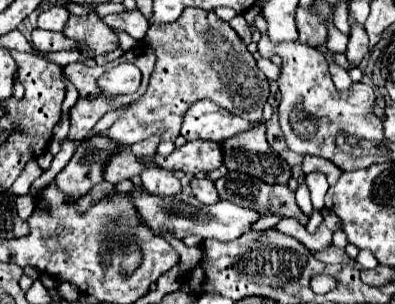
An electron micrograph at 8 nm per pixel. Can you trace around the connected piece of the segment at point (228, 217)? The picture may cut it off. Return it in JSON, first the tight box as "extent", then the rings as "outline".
{"extent":[127,184,259,240],"outline":[[[135,184],[133,190],[127,192],[139,218],[153,230],[155,236],[165,236],[171,234],[177,240],[183,240],[189,234],[201,236],[205,238],[215,238],[215,240],[237,240],[241,234],[251,230],[251,224],[259,218],[259,214],[255,210],[245,210],[241,206],[233,206],[233,202],[217,202],[213,206],[205,206],[201,202],[197,202],[197,198],[193,198],[193,194],[185,192],[177,194],[177,196],[159,196],[159,194],[151,194],[145,190],[145,186]]]}

